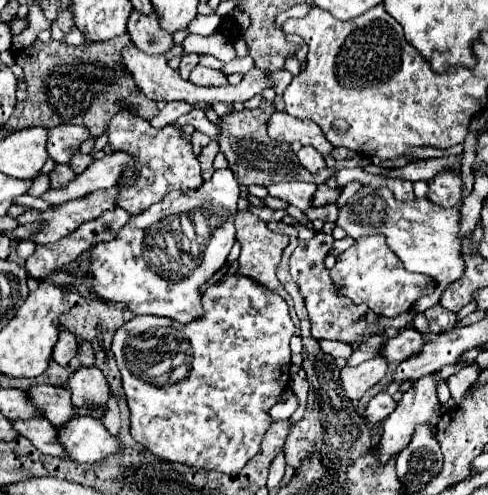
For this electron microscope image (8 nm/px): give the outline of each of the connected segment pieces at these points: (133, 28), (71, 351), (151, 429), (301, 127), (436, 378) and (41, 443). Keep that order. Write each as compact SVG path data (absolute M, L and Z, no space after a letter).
M132 11L128 19L128 35L132 43L144 51L144 53L166 53L174 45L172 35L160 29L158 19L154 15L142 15L138 11Z
M60 331L60 339L52 349L52 361L58 363L60 367L68 367L68 361L76 355L76 349L78 349L76 337L68 331Z
M237 273L231 275L221 284L210 285L204 292L202 305L204 305L204 317L196 319L192 323L186 323L186 325L180 325L174 319L154 317L154 315L132 317L116 331L114 341L112 341L112 353L116 357L116 363L118 363L118 369L122 375L122 383L124 383L124 391L126 391L126 399L128 399L128 407L130 407L130 435L140 445L148 447L160 459L184 463L196 471L206 469L206 471L222 471L222 473L232 475L236 471L240 471L260 451L260 441L272 423L268 417L268 411L272 405L276 405L276 397L286 389L286 385L290 381L290 355L292 355L290 353L290 337L294 335L294 323L288 315L288 305L280 295L272 293L266 287L260 287L260 283Z
M274 111L272 117L268 119L268 135L276 141L284 141L284 143L302 143L302 145L312 146L319 151L328 167L333 167L335 159L331 152L334 149L322 135L320 127L308 119L296 119L288 113L282 111Z
M472 363L448 365L448 367L444 367L444 369L440 369L440 371L432 373L432 375L428 375L428 377L424 377L424 379L414 381L414 385L402 395L402 399L400 399L398 405L396 405L396 409L394 409L394 411L386 417L386 421L384 421L384 433L382 433L382 439L380 439L378 447L376 447L376 459L378 459L382 465L384 465L388 459L396 457L396 455L410 443L412 433L414 433L414 427L416 427L418 423L428 423L428 425L436 427L436 423L440 421L440 415L442 415L442 413L440 413L438 395L436 395L438 383L440 383L440 381L446 381L446 379L448 379L450 375L454 375L458 369L463 369L468 365L472 365Z
M32 417L32 419L16 419L14 429L18 435L26 437L40 453L44 455L54 455L54 457L64 457L64 449L60 443L56 443L56 427L48 423L44 417Z

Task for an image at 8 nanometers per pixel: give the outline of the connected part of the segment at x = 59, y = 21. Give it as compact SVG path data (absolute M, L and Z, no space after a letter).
M60 9L58 17L52 21L52 27L50 27L50 33L52 33L52 39L60 41L70 29L72 29L72 13L68 9Z

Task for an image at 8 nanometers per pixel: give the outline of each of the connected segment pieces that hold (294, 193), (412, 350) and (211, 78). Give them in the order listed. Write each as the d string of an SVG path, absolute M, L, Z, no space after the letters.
M296 181L296 183L272 183L272 187L268 187L268 193L272 197L278 197L278 199L282 199L282 201L286 201L302 211L312 207L310 199L312 199L314 191L316 191L316 183L300 183L300 181Z
M402 329L398 333L398 337L388 339L382 347L380 347L380 355L384 355L384 359L388 359L388 363L400 363L412 355L416 355L424 345L424 337L422 333L414 331L414 329Z
M196 65L190 73L190 81L196 83L196 85L226 85L226 75L222 71L216 71L216 69L208 69L208 67L202 67L202 65Z

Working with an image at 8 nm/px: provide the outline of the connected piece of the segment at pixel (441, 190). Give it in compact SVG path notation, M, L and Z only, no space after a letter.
M442 171L440 175L436 175L436 179L428 181L426 197L440 207L454 207L460 201L460 193L462 193L460 175L450 173L450 171Z

